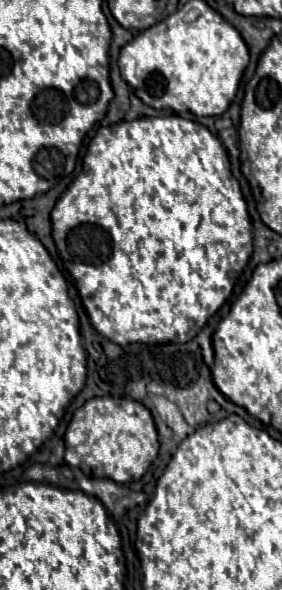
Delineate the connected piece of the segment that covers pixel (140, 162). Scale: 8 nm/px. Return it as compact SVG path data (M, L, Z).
M177 114L141 117L133 121L123 120L109 128L99 128L89 144L81 174L55 204L51 212L51 224L53 224L53 240L57 244L61 260L77 282L77 290L81 294L81 300L85 304L93 328L111 342L123 346L129 342L143 342L143 344L189 342L231 296L233 286L251 256L251 220L247 214L247 204L243 200L237 178L231 174L229 156L221 140L215 134L211 134L203 124L185 120Z

